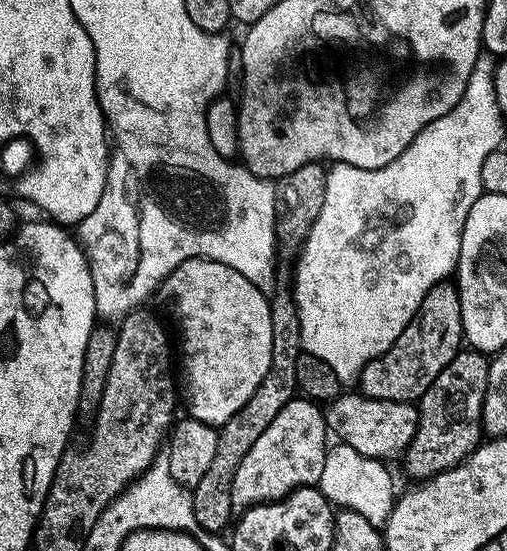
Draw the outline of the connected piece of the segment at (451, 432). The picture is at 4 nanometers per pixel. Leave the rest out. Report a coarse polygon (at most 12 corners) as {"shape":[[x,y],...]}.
{"shape":[[463,348],[417,403],[411,480],[464,462],[484,437],[488,355]]}

